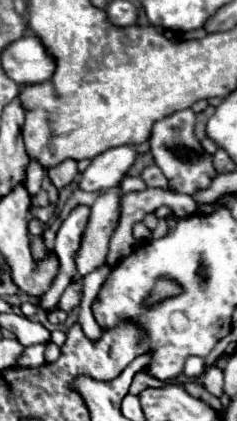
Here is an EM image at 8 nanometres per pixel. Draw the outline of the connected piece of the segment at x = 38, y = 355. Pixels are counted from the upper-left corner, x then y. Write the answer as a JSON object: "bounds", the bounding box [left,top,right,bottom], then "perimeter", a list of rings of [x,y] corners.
{"bounds":[17,343,47,367],"perimeter":[[[47,343],[27,347],[23,351],[21,359],[17,361],[17,365],[21,365],[21,367],[39,367],[39,365],[43,365],[45,363],[45,347],[47,347]]]}

